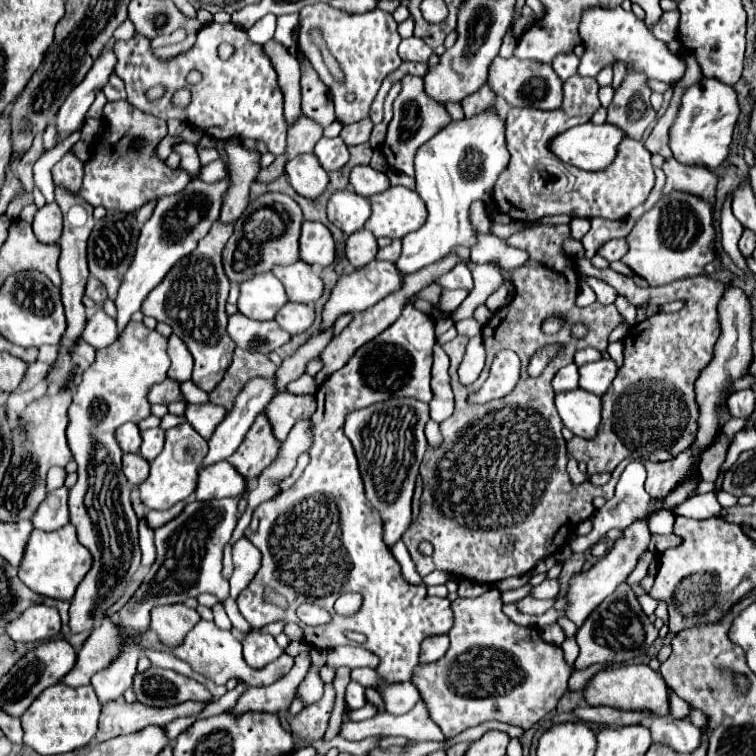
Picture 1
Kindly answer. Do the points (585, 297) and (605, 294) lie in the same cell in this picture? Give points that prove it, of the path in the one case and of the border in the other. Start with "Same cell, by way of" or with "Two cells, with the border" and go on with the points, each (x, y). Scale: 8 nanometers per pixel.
Two cells, with the border (581, 279), (584, 279), (590, 285), (590, 288), (592, 288), (592, 290), (594, 290), (594, 292), (596, 293), (596, 302)

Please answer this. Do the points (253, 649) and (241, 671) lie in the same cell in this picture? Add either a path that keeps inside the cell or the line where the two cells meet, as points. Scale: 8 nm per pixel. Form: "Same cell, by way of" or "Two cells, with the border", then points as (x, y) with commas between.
Two cells, with the border (240, 637), (244, 660), (252, 668), (265, 668), (270, 662), (276, 661), (285, 653)

